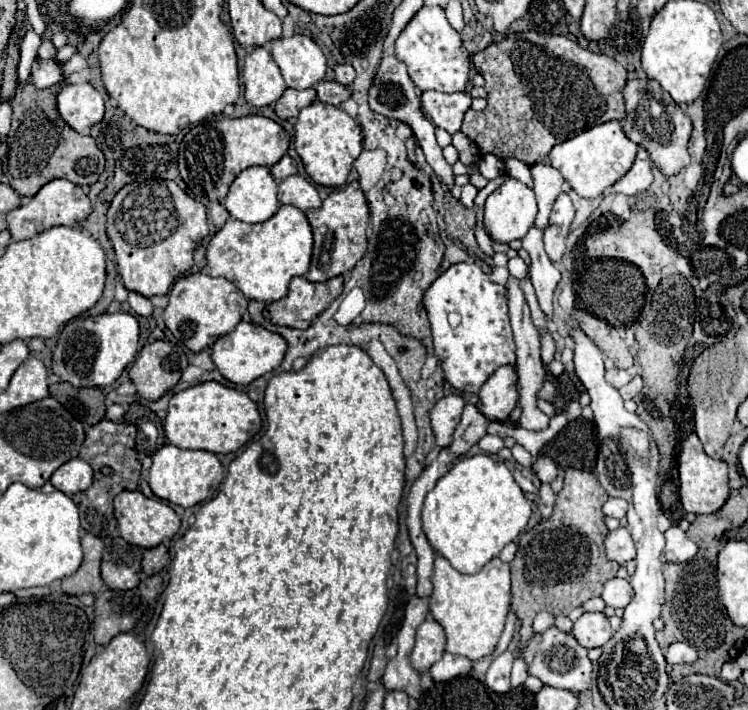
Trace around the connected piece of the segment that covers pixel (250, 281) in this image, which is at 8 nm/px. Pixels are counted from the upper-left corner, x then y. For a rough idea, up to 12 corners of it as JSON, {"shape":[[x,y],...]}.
{"shape":[[282,204],[266,222],[228,220],[210,276],[276,302],[308,272],[312,228]]}

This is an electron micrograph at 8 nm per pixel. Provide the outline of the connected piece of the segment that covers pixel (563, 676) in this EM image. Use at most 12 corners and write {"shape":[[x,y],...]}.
{"shape":[[556,626],[520,656],[546,686],[586,692],[592,662]]}

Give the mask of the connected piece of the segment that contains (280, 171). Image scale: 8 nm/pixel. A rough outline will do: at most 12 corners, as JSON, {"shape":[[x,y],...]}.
{"shape":[[286,154],[270,168],[276,180],[296,174],[294,160]]}

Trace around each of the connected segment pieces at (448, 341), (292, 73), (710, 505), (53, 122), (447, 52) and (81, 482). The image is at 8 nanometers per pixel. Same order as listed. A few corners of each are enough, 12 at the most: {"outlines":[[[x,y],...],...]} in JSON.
{"outlines":[[[474,262],[424,292],[446,380],[476,394],[516,362],[506,286]],[[306,34],[270,48],[286,86],[312,88],[326,56]],[[696,434],[677,461],[682,508],[718,512],[730,494],[728,464]],[[66,80],[16,86],[10,186],[32,198],[56,178],[104,172],[94,138],[56,108]],[[440,6],[420,8],[396,58],[420,90],[464,92],[470,54]],[[82,458],[62,464],[50,478],[64,494],[92,484],[92,468]]]}

